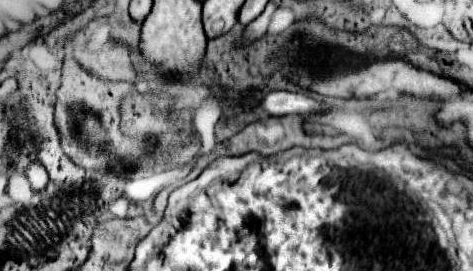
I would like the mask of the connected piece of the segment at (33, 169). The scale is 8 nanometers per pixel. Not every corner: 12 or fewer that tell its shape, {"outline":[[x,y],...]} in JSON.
{"outline":[[37,160],[27,166],[27,178],[35,190],[43,190],[49,180]]}

